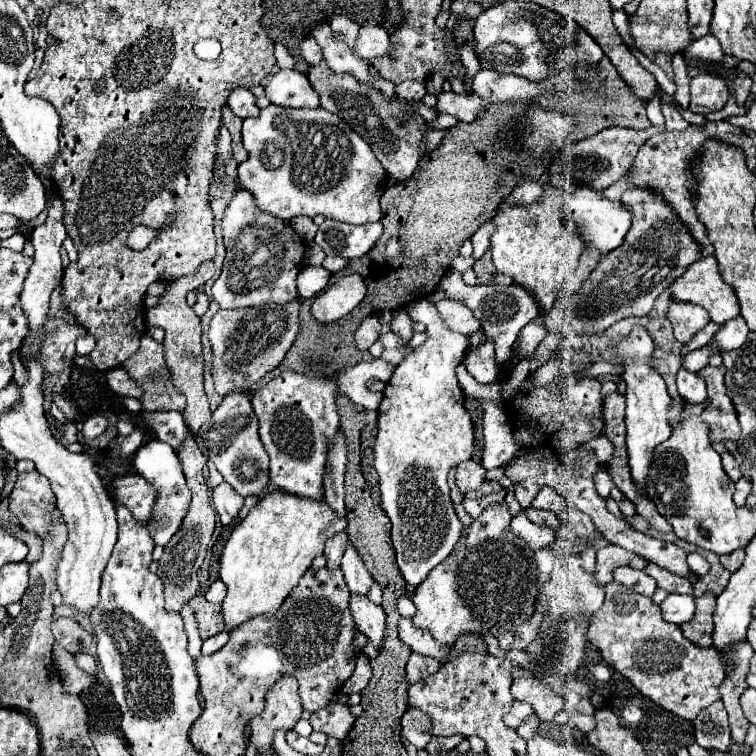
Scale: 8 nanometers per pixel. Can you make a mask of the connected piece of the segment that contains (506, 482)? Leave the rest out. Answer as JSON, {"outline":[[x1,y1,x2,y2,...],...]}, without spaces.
{"outline":[[494,468,494,470,488,470,486,472,486,480,496,480,506,492,512,492,514,488,512,488,512,482,510,482,510,478,504,474,504,468]]}

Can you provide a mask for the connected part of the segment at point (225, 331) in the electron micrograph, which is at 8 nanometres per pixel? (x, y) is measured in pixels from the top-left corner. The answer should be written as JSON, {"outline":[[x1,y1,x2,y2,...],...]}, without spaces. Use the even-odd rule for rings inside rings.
{"outline":[[292,300,282,306,270,304,242,310,220,310,212,318,208,330,212,346,212,380,214,390,222,398,234,392,246,394,250,386,280,366,298,334,298,308,298,300]]}

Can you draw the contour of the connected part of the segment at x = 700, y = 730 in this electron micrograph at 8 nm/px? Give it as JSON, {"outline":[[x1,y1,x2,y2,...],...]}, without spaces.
{"outline":[[720,700,700,710,700,714,694,722,694,728,696,728,696,732,694,732,696,742,702,748,714,748,714,750,726,752,726,748,732,742,728,714,726,714,726,708,722,706]]}

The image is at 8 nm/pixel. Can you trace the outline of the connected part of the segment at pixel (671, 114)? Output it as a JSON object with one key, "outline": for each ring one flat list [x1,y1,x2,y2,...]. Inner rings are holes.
{"outline":[[670,96,666,100,666,104,662,104,662,114,666,118,666,132,676,132,676,130,680,132,680,130,686,130,690,126,686,120,682,120,682,116,678,112,674,112]]}

